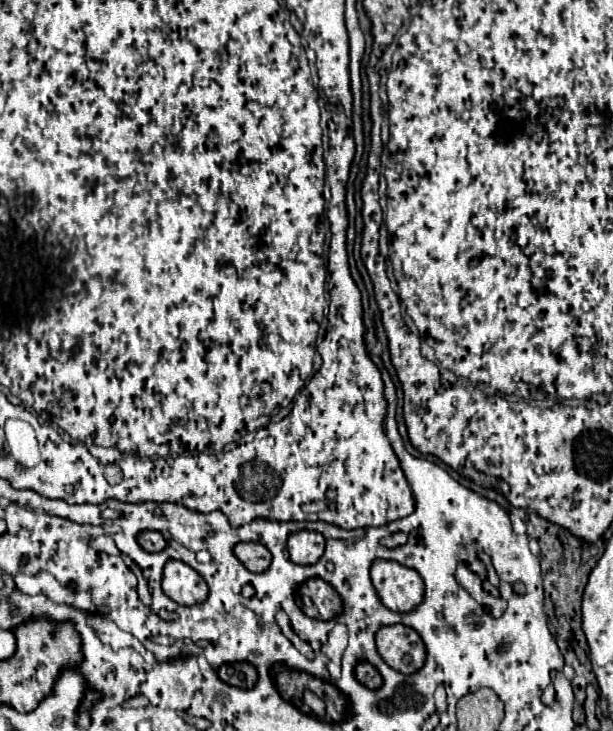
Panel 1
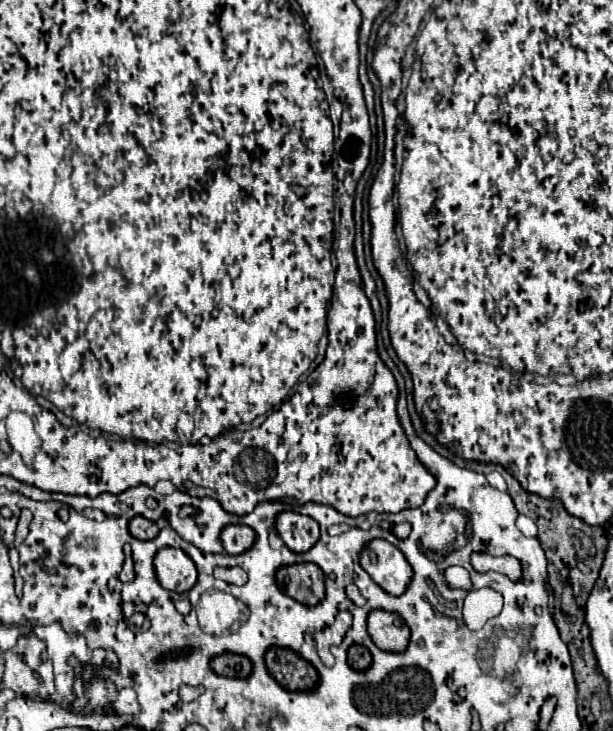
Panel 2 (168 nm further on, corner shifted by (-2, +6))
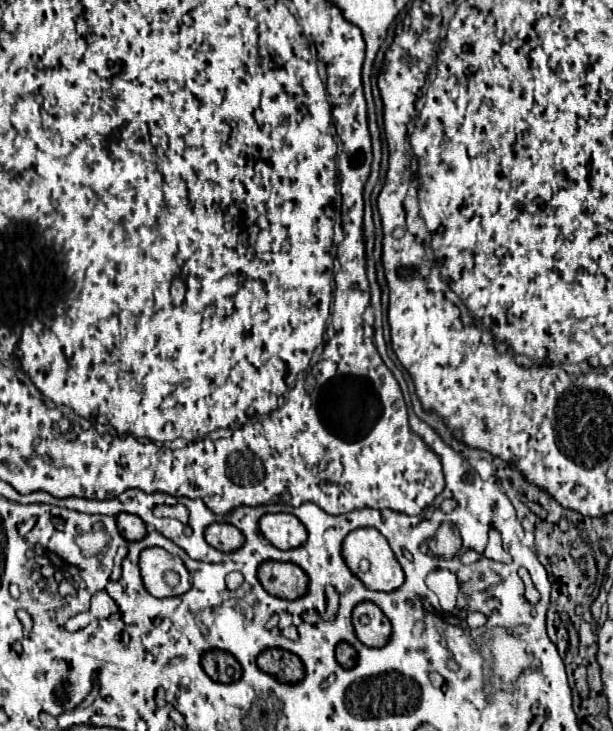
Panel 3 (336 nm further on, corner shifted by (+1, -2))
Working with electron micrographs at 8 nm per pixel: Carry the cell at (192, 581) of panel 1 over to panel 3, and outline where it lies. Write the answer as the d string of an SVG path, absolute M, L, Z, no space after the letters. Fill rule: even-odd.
M148 547L142 549L140 553L140 575L144 581L144 587L154 595L154 597L174 597L174 595L182 595L192 587L190 581L190 573L184 567L180 557L170 555L166 549L162 547ZM172 569L180 575L180 583L176 587L168 587L164 581L164 573Z

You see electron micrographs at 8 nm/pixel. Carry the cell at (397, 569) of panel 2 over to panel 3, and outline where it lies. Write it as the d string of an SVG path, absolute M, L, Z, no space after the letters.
M360 527L346 535L342 543L342 559L348 569L368 587L370 591L394 591L404 583L404 573L396 561L386 537L374 527Z

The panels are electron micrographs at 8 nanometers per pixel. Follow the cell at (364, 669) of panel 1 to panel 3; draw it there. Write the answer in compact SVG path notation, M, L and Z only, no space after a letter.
M338 643L336 645L336 661L344 667L344 669L352 669L356 665L356 659L358 659L358 653L356 649L350 645L350 643Z

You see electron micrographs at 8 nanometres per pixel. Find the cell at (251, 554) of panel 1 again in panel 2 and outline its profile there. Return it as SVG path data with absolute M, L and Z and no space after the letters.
M229 525L221 531L221 543L229 555L241 555L255 545L255 531L247 525Z

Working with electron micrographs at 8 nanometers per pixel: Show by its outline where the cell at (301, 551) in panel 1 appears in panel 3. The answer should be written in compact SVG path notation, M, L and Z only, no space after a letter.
M266 513L260 517L260 531L278 549L294 549L304 543L306 529L296 515L290 513Z

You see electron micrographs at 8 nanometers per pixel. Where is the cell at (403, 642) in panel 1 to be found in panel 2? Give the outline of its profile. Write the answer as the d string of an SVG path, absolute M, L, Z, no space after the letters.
M381 609L371 611L367 619L367 627L373 643L383 651L403 653L409 645L411 639L409 627L397 613L389 613Z

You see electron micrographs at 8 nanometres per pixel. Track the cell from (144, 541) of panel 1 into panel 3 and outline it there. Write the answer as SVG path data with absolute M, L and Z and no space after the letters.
M120 513L116 517L116 523L118 523L118 529L120 529L122 537L128 539L128 541L140 541L146 535L146 525L138 515Z

